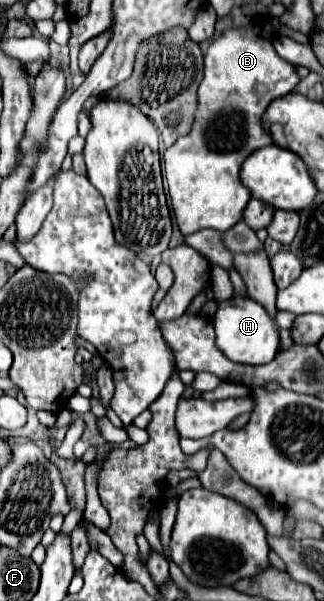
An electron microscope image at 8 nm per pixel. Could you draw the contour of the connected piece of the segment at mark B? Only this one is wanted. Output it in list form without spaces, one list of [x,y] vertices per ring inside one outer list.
[[[249,26],[229,28],[209,44],[207,54],[205,54],[205,78],[199,86],[199,100],[197,100],[193,128],[187,136],[179,138],[163,154],[169,196],[173,202],[177,226],[183,236],[193,234],[203,228],[213,228],[213,230],[225,232],[241,220],[243,208],[247,206],[247,202],[251,198],[249,188],[243,186],[243,182],[239,178],[241,164],[255,150],[273,144],[271,136],[261,126],[261,116],[275,98],[293,92],[297,84],[299,84],[299,74],[297,74],[295,66],[289,64],[287,60],[283,60],[275,52],[271,38],[263,38]]]

